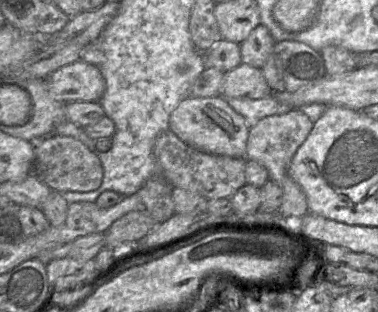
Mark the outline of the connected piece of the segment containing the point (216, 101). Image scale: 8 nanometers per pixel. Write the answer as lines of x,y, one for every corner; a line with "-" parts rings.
221,95
183,99
169,117
169,129
186,144
214,155
246,157
249,127

